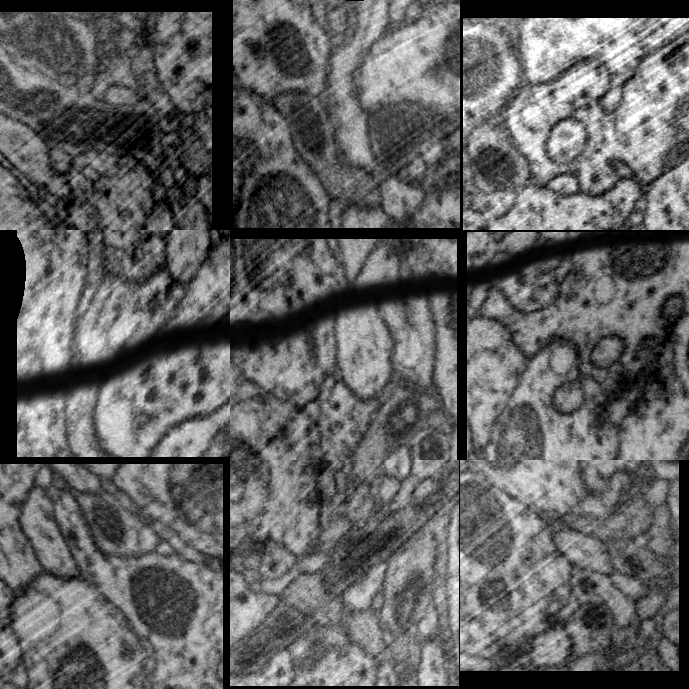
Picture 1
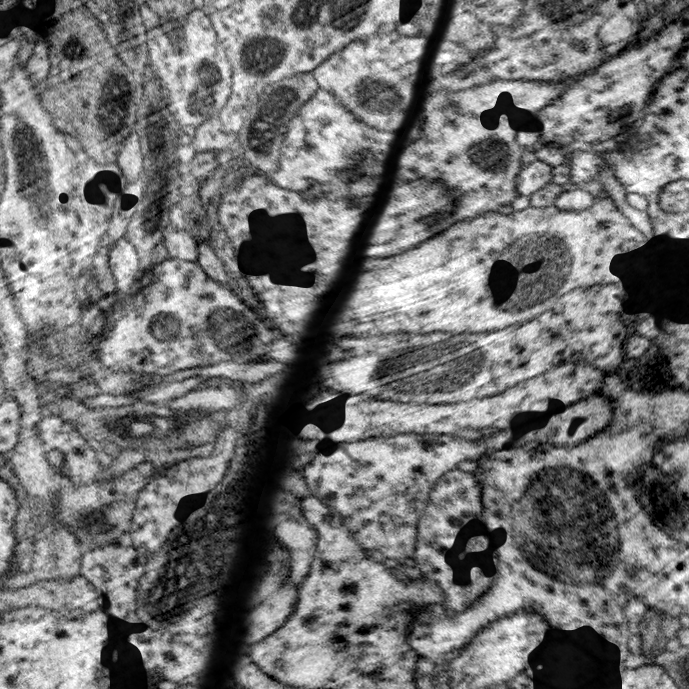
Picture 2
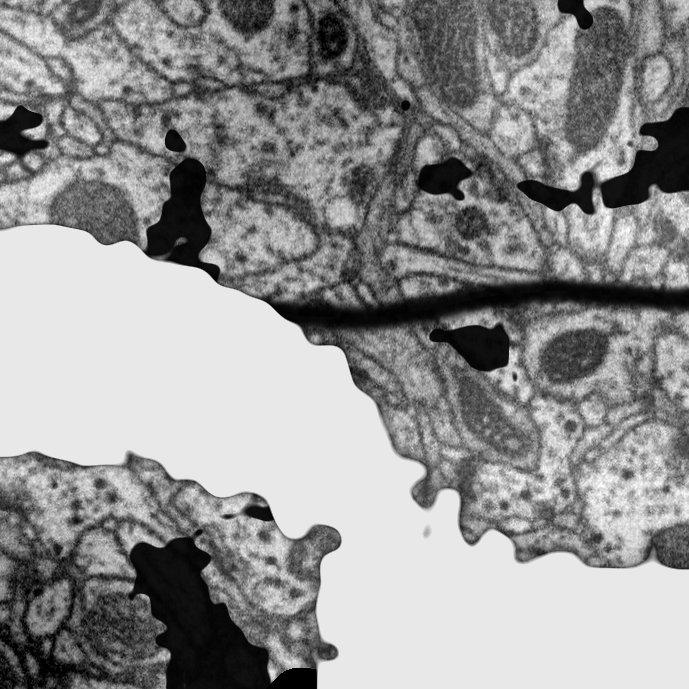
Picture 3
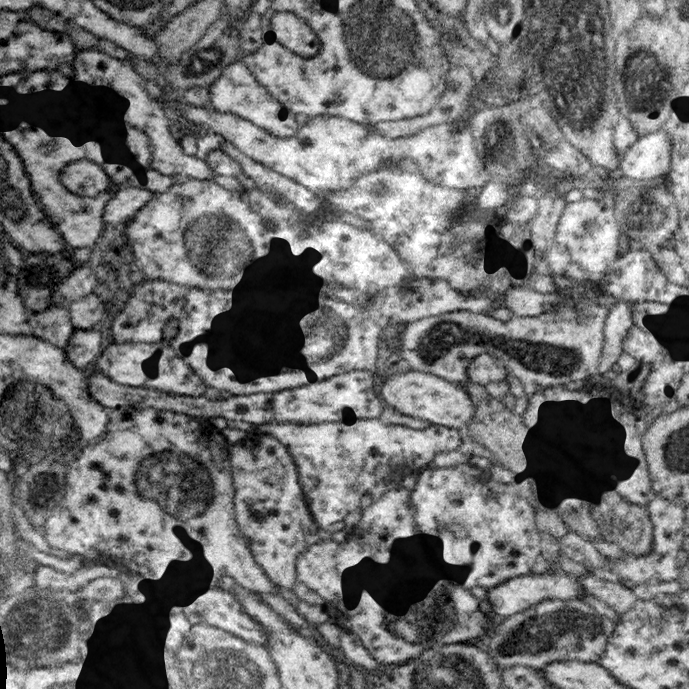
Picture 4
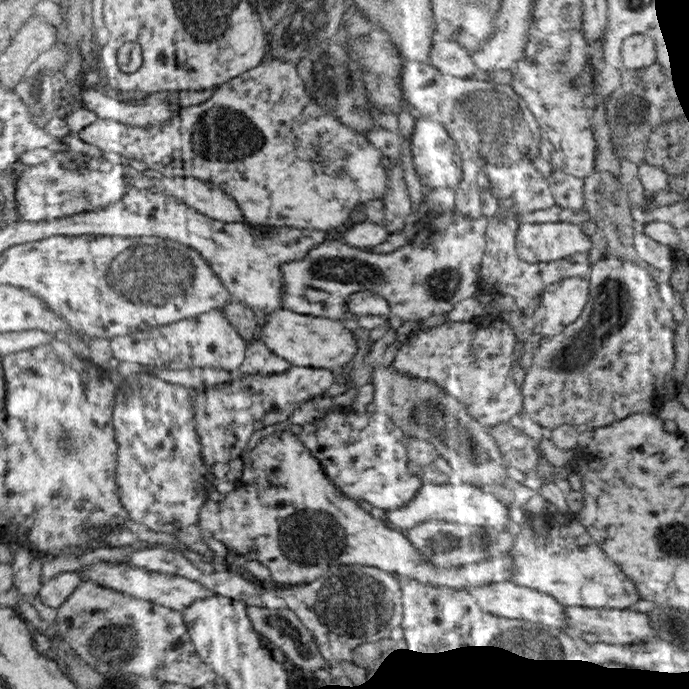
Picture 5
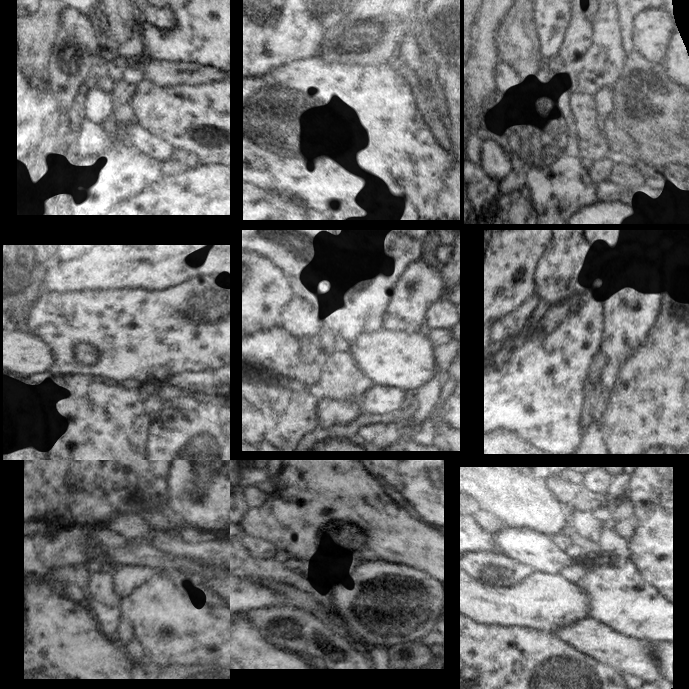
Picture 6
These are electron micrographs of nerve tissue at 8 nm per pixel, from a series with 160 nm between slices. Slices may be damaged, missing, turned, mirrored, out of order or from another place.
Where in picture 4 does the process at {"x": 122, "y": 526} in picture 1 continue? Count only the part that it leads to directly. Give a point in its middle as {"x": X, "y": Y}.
{"x": 569, "y": 630}

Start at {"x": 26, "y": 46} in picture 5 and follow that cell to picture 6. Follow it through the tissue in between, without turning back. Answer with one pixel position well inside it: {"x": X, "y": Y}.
{"x": 35, "y": 34}

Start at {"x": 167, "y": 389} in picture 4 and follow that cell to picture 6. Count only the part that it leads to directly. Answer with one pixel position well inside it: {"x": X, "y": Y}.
{"x": 22, "y": 353}

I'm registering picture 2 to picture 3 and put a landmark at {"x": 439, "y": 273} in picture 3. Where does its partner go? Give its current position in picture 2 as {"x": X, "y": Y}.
{"x": 203, "y": 367}

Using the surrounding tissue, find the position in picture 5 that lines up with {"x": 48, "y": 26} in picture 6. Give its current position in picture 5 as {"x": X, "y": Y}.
{"x": 18, "y": 75}

